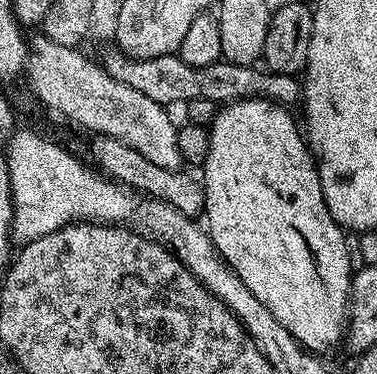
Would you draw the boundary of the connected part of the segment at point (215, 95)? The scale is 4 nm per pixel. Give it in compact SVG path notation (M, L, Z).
M111 48L100 58L100 63L109 76L115 77L122 84L142 92L165 108L173 102L187 104L198 99L215 104L239 102L241 98L266 98L270 102L279 102L287 108L293 107L302 97L299 79L292 74L272 74L257 65L241 66L225 60L219 60L207 66L184 64L177 54L158 54L154 58L129 58L117 48Z

